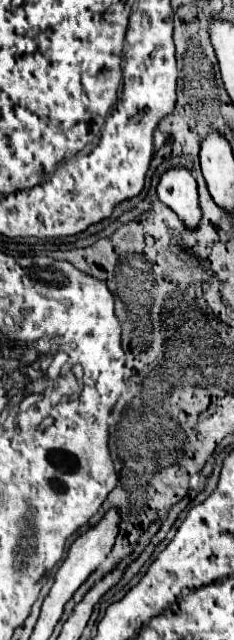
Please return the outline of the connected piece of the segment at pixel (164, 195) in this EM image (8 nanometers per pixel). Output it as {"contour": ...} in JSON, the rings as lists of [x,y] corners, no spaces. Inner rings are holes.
{"contour":[[[176,166],[166,170],[158,182],[158,198],[168,208],[172,208],[188,228],[194,228],[200,222],[200,206],[196,180],[186,166]]]}

